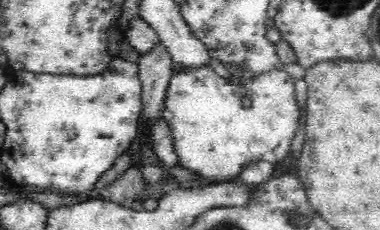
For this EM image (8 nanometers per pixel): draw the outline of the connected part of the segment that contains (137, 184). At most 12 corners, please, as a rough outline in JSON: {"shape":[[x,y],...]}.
{"shape":[[136,167],[101,189],[96,197],[125,208],[141,195],[144,178]]}

